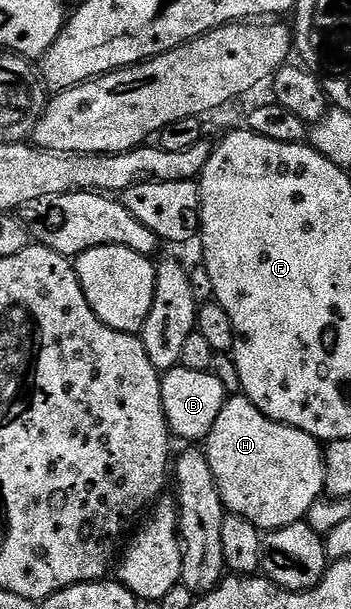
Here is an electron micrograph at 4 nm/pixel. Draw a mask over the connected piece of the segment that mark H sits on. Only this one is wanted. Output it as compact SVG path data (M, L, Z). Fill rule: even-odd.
M228 397L221 408L221 416L213 420L213 428L207 433L205 453L213 472L215 486L223 501L224 511L249 520L260 531L280 530L294 522L304 521L310 515L313 504L324 497L325 450L319 439L292 426L274 422L272 418L266 418L245 397Z

